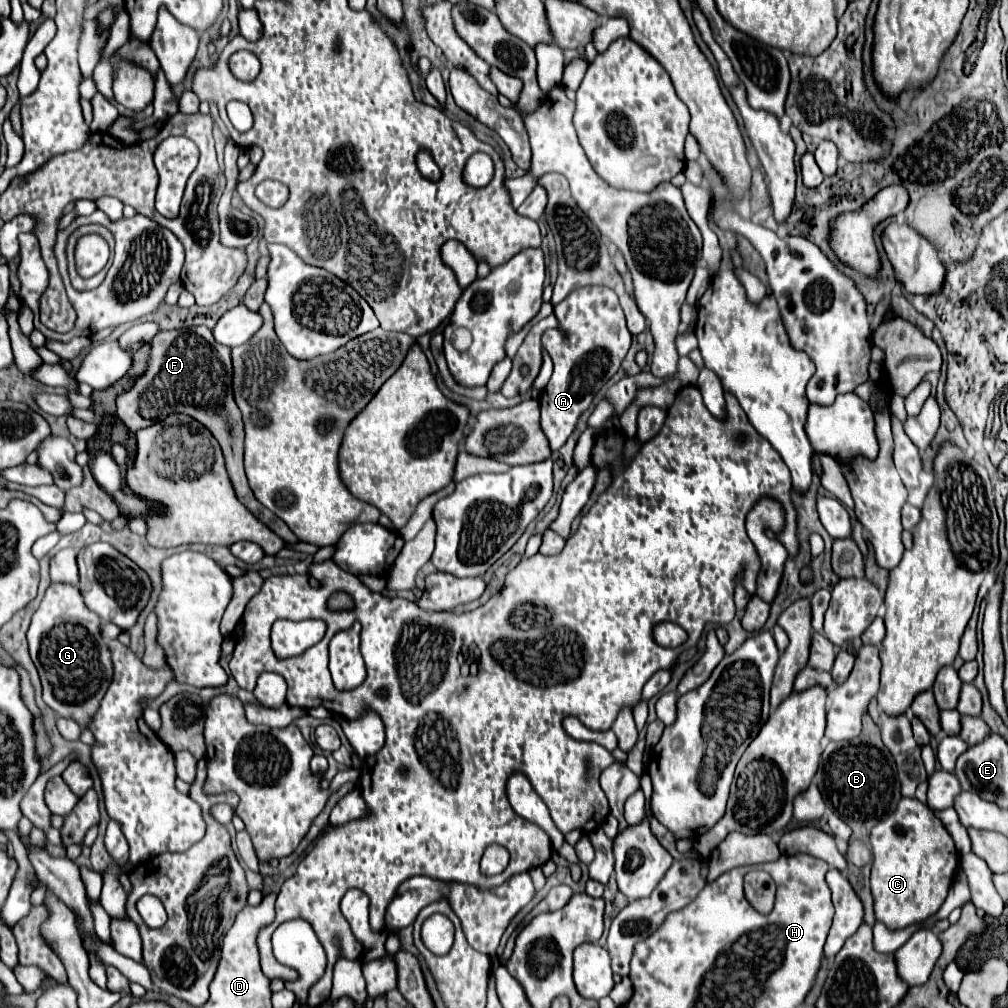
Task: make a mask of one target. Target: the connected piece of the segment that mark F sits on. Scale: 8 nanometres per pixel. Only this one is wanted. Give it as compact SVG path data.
M204 325L200 327L184 327L160 331L152 341L152 353L148 369L140 379L136 379L134 387L122 393L116 399L116 415L130 431L146 429L172 413L184 413L196 421L200 421L218 441L224 451L226 467L230 473L230 481L238 493L238 499L262 521L266 523L278 537L286 543L296 545L300 539L290 531L286 523L282 523L270 509L266 509L252 493L246 473L244 473L244 421L240 409L234 401L232 389L232 357L230 347L218 345L212 331Z

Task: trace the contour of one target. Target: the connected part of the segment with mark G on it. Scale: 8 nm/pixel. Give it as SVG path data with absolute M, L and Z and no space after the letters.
M52 583L32 617L28 629L32 661L40 673L44 701L60 717L74 719L80 727L88 727L96 715L102 695L114 679L112 651L102 641L100 617L90 611L78 587L68 583Z

